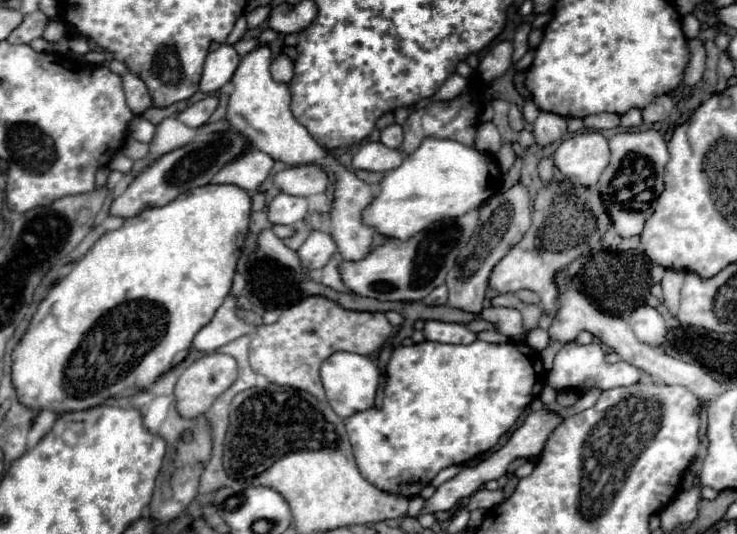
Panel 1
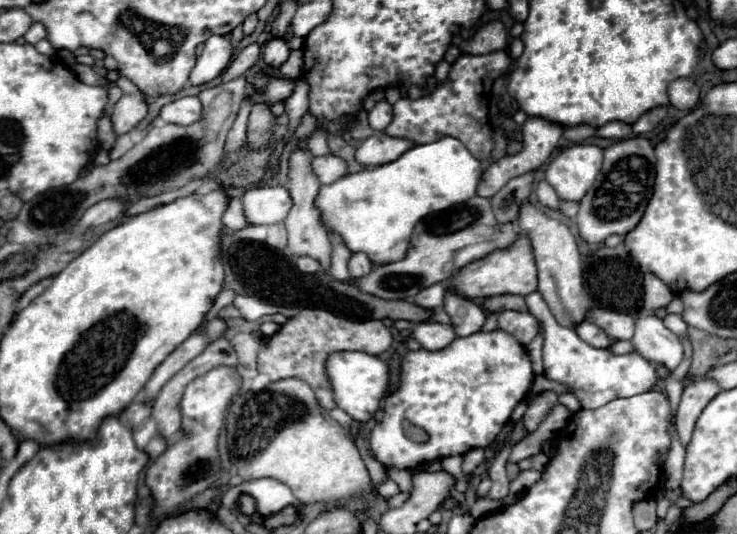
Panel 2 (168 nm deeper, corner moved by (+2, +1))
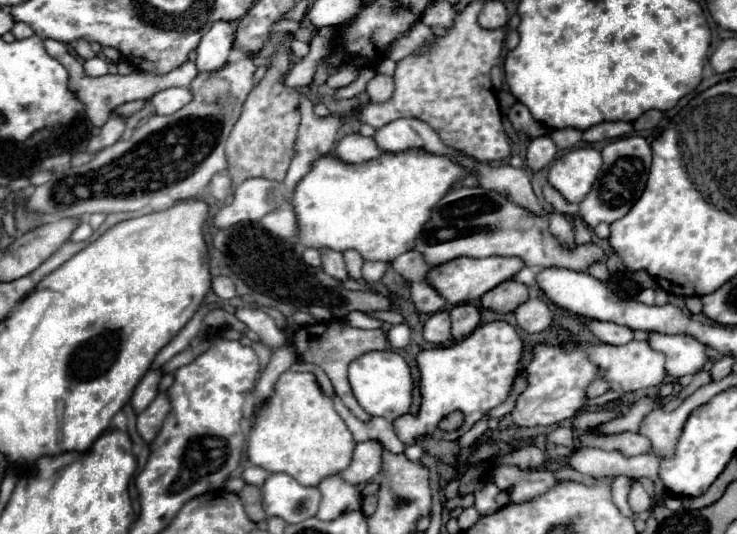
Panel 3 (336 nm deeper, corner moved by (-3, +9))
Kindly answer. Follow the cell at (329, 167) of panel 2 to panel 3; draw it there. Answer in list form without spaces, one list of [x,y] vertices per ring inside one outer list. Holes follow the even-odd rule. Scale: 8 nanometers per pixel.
[[[360,134],[344,136],[342,140],[336,142],[336,148],[334,148],[334,156],[346,164],[360,164],[360,162],[372,160],[380,154],[382,154],[382,150],[376,148],[374,138],[364,138]]]

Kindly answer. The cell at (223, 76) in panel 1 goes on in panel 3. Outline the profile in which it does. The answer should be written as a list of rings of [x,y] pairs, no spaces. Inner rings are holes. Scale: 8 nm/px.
[[[216,22],[200,40],[196,48],[196,66],[200,72],[220,70],[228,62],[234,46],[234,30],[228,22]]]

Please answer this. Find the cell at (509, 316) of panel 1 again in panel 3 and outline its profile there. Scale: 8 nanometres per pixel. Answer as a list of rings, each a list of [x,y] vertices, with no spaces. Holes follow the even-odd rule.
[[[540,298],[520,304],[514,310],[514,316],[518,320],[518,326],[526,332],[542,332],[552,324],[552,318],[554,318],[548,304]]]

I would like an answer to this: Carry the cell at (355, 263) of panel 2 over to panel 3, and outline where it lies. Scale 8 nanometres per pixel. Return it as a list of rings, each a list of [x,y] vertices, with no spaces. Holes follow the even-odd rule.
[[[364,262],[362,276],[364,276],[366,282],[372,284],[372,282],[376,282],[376,280],[382,278],[382,274],[386,272],[386,268],[388,268],[386,262]]]

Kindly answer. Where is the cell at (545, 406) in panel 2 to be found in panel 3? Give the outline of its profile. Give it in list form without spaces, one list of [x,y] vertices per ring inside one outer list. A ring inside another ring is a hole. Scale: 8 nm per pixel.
[[[538,346],[532,362],[524,370],[528,374],[528,388],[520,394],[512,418],[516,426],[552,426],[576,416],[584,408],[584,390],[596,380],[596,366],[582,350],[562,352],[558,346]]]

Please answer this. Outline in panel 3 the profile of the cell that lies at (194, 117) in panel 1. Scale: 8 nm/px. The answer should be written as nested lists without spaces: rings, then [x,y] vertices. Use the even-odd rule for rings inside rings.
[[[168,88],[160,94],[154,94],[150,104],[154,106],[156,114],[174,114],[176,110],[184,108],[192,102],[192,92],[188,88]]]

